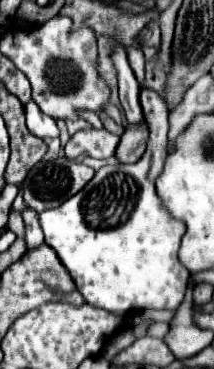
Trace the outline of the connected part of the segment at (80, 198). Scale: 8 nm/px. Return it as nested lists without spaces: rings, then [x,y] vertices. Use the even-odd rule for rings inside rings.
[[[144,88],[140,92],[140,104],[150,130],[148,148],[144,156],[134,164],[110,164],[100,168],[96,176],[78,194],[62,202],[58,208],[44,210],[40,214],[44,242],[56,250],[58,258],[68,268],[84,300],[90,306],[104,308],[116,316],[122,316],[128,310],[146,310],[146,308],[176,310],[176,306],[180,306],[184,298],[190,278],[190,272],[186,272],[186,268],[178,260],[178,248],[186,232],[186,224],[174,220],[170,214],[162,210],[154,190],[154,180],[162,172],[162,162],[166,158],[168,108],[162,102],[162,98],[150,88]]]

